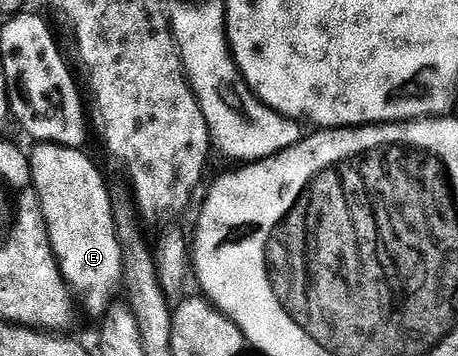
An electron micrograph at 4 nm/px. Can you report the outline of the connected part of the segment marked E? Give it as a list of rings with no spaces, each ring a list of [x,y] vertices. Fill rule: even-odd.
[[[41,142],[33,145],[34,153],[29,153],[28,159],[30,161],[30,173],[34,179],[34,188],[38,191],[38,201],[42,207],[42,213],[46,219],[46,229],[50,235],[50,245],[54,248],[54,257],[58,259],[58,265],[62,271],[62,276],[66,279],[67,284],[70,285],[70,291],[76,297],[77,303],[86,307],[86,312],[95,318],[101,318],[106,315],[110,309],[111,304],[115,301],[114,294],[119,293],[120,285],[123,283],[122,278],[122,251],[120,250],[120,242],[118,241],[118,231],[116,230],[116,222],[114,221],[114,201],[112,199],[111,189],[106,189],[106,180],[102,177],[102,172],[89,160],[85,155],[87,154],[81,148],[65,148],[59,144],[43,144]]]

